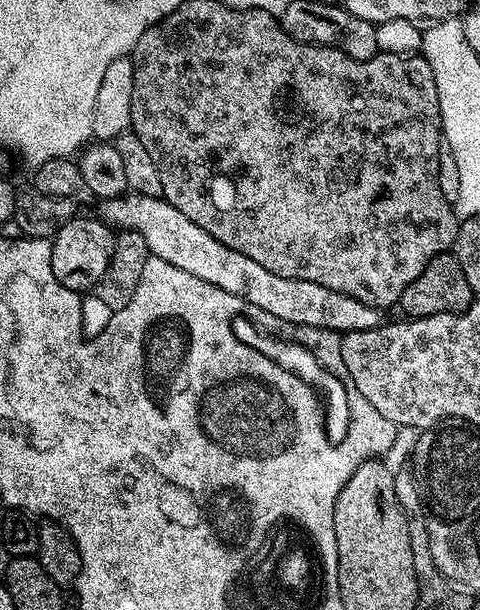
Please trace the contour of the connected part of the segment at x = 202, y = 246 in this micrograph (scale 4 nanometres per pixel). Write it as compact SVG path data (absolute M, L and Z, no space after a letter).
M123 194L111 200L103 200L97 206L97 215L107 224L118 230L140 234L140 238L148 242L151 256L164 258L164 262L172 262L172 266L180 266L180 270L196 274L196 278L228 294L239 296L251 309L259 308L289 326L327 328L345 334L372 330L383 323L383 313L379 309L369 308L364 302L356 302L356 298L348 298L348 294L328 290L328 286L316 286L316 282L280 278L280 274L264 270L264 266L260 266L260 262L252 262L248 254L240 254L240 250L232 250L224 246L224 242L216 242L208 230L200 230L192 218L180 214L176 206L161 196Z

